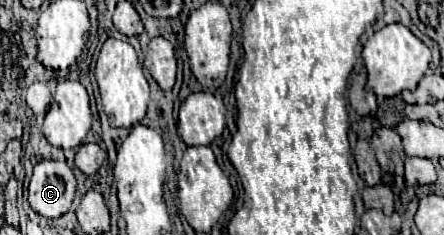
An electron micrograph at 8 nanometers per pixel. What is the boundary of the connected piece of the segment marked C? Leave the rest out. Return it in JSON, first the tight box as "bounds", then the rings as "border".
{"bounds":[29,161,75,217],"border":[[[41,161],[29,183],[29,205],[43,217],[61,217],[75,195],[75,175],[65,161]]]}

